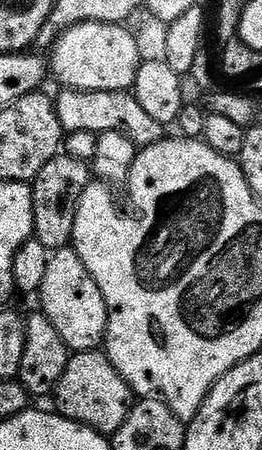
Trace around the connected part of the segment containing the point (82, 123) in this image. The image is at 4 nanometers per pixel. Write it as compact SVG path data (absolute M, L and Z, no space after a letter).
M76 91L62 92L62 97L56 98L57 114L62 130L66 134L77 132L89 132L96 135L120 135L127 141L133 142L138 147L152 147L162 140L163 127L155 123L153 119L141 107L132 92L123 93L78 93Z

